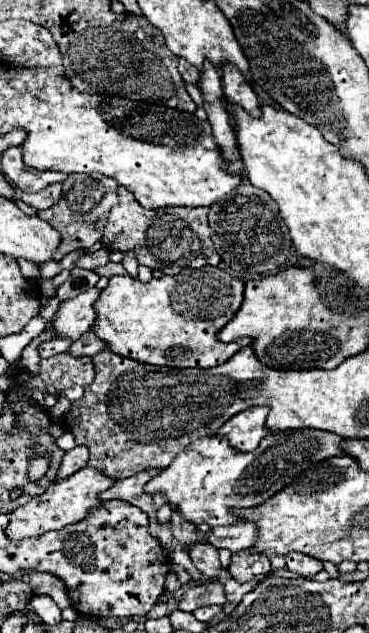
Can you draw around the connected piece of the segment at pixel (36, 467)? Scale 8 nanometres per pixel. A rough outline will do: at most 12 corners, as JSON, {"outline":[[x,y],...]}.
{"outline":[[35,456],[29,478],[41,478],[49,468],[47,456]]}

